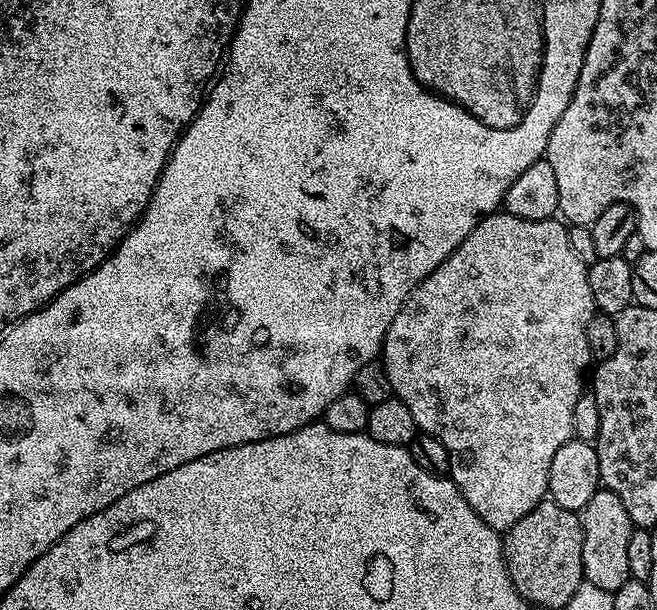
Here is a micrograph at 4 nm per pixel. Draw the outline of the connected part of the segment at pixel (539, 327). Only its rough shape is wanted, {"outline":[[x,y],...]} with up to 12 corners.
{"outline":[[556,218],[405,295],[393,397],[485,528],[548,496],[593,363]]}

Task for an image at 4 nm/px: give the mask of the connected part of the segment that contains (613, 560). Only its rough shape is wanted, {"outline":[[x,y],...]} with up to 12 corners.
{"outline":[[609,488],[579,513],[582,566],[598,592],[629,580],[634,525]]}

